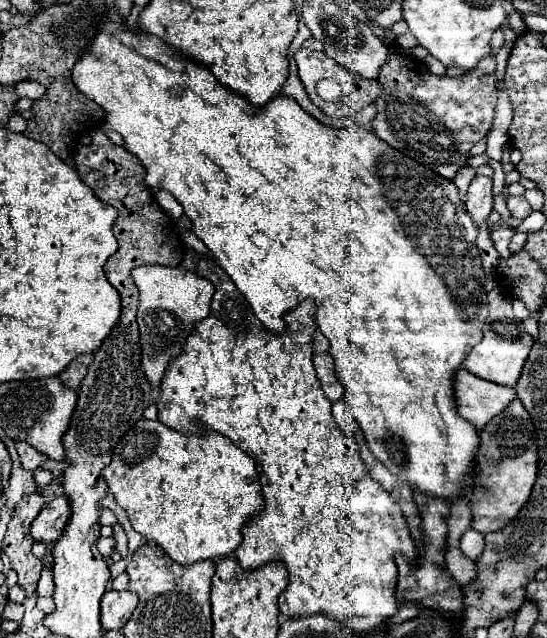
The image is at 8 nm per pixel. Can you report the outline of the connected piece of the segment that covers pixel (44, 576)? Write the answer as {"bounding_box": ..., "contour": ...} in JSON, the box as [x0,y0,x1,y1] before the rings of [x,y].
{"bounding_box":[37,564,54,597],"contour":[[[52,564],[48,568],[44,568],[37,584],[37,592],[40,597],[51,597],[54,593],[54,583]]]}

